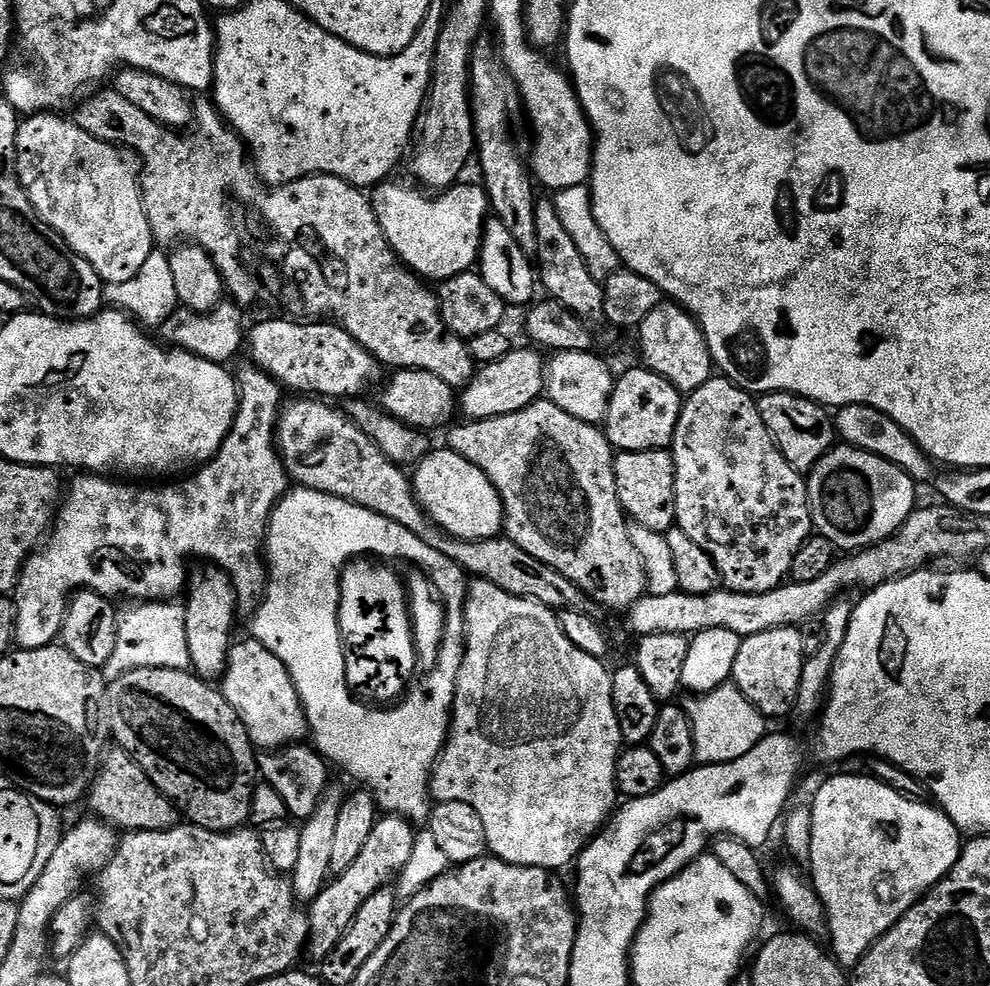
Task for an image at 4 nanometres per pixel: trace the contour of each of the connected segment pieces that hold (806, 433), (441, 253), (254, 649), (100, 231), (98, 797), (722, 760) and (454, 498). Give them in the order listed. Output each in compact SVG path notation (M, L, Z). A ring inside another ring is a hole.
M769 392L756 400L758 414L766 422L766 430L774 438L782 458L798 473L811 473L812 468L827 452L837 447L838 437L834 416L823 404L816 404L804 396L795 396L793 392Z
M385 182L375 189L376 196L371 197L372 210L376 213L378 222L384 231L388 245L396 251L396 257L405 268L416 273L425 281L443 282L450 280L463 272L473 271L480 258L480 240L484 236L484 225L490 219L488 195L484 193L479 183L457 183L455 186L441 191L431 200L423 191L415 192L412 188L403 188L400 184Z
M247 638L241 642L233 643L232 651L228 654L228 668L222 673L222 691L226 702L234 706L238 718L248 731L248 739L260 750L275 750L299 744L309 735L308 720L304 716L304 707L300 701L300 695L292 685L290 674L283 662L270 650L266 650L264 644L259 644L254 638Z
M34 114L21 123L16 139L14 175L45 224L61 236L65 245L80 255L81 260L90 262L105 284L130 282L154 251L152 231L140 197L137 173L132 173L131 166L124 164L113 145L94 138L71 119L62 120L58 116Z
M120 748L114 750L109 756L107 753L102 769L89 791L91 813L117 829L124 828L126 832L165 832L175 828L180 822L180 812L176 805L157 790L149 776L127 752Z
M731 682L692 698L686 704L686 711L694 730L694 750L700 764L725 764L742 758L766 734L766 717Z
M451 448L429 451L427 458L415 465L411 477L416 501L436 524L463 540L494 540L504 532L504 499L483 470L462 458Z

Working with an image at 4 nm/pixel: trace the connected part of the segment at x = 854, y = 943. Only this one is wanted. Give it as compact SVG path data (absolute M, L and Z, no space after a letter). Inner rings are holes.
M865 774L865 776L832 776L817 790L816 797L810 800L813 814L813 845L810 846L812 877L810 876L810 883L816 889L820 901L824 904L826 933L828 932L829 938L832 939L831 955L845 970L855 968L857 962L872 949L873 944L883 938L918 901L924 899L958 862L962 847L960 829L954 826L954 822L944 812L940 811L939 807L933 806L931 803L928 803L929 805L924 803L920 800L902 798L902 794L890 790L890 786L882 786L882 782L871 774Z

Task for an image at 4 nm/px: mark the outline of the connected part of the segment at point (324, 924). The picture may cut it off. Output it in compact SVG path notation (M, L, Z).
M384 814L379 817L370 830L370 839L362 854L350 865L342 875L335 877L318 894L316 900L311 901L308 913L308 946L307 955L313 956L316 962L323 962L331 956L338 942L352 928L358 910L368 898L380 888L389 887L399 877L400 872L410 862L410 854L416 845L417 829L400 815Z

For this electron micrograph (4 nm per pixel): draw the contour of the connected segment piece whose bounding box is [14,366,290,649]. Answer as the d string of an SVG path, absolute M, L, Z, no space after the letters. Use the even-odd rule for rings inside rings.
M247 366L238 372L238 407L236 417L229 430L227 438L222 446L216 451L214 459L209 460L191 478L181 479L179 482L172 482L169 488L135 488L132 482L117 482L112 478L103 478L98 474L80 474L77 480L70 483L66 488L66 495L56 513L54 527L50 532L50 539L47 541L48 549L37 551L24 565L20 576L20 582L14 591L14 603L16 606L16 638L15 643L21 649L26 648L47 648L49 644L57 643L60 631L64 625L64 615L68 613L70 597L81 591L87 590L96 592L105 598L117 598L128 600L124 602L168 602L184 588L188 580L188 563L197 556L200 560L209 560L209 565L215 566L220 572L232 580L232 586L236 590L237 601L242 602L249 610L259 605L266 591L266 541L268 538L268 523L272 521L272 512L277 504L288 495L290 491L290 477L284 471L284 462L276 446L276 425L280 423L282 415L282 403L280 404L281 385L276 383L272 376L267 376L261 368Z

